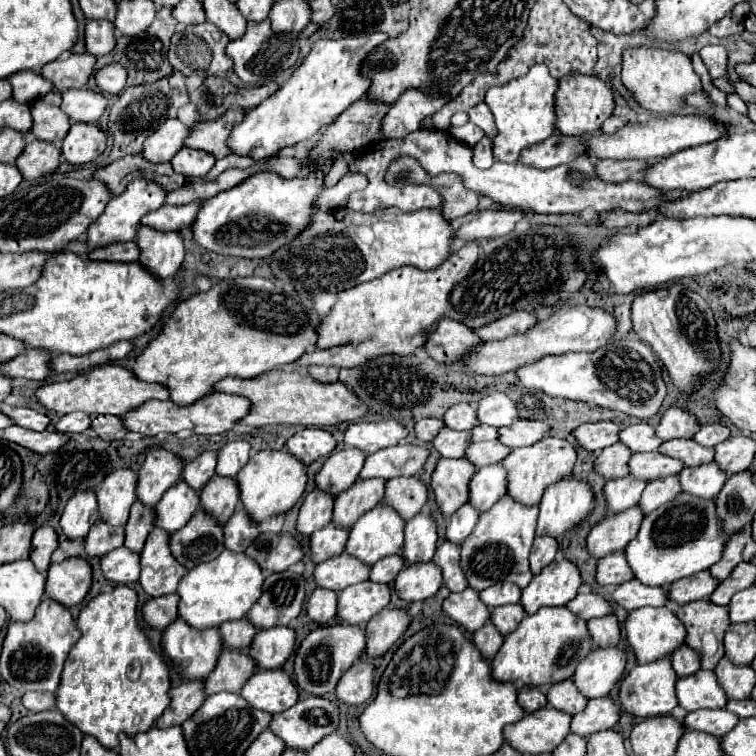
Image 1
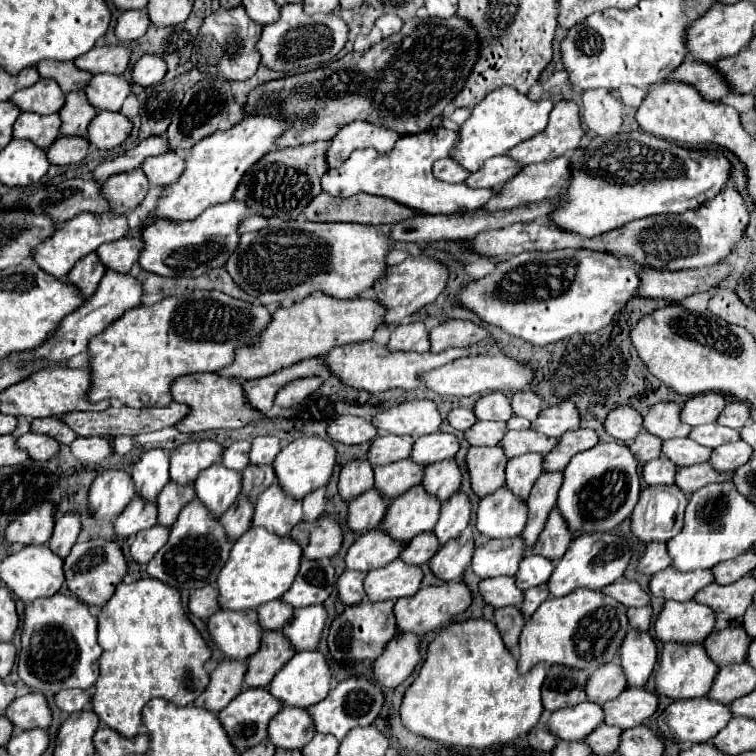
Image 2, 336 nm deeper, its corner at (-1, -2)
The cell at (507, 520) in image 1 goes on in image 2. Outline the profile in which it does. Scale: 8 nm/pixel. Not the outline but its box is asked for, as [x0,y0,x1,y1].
[521,472,563,550]

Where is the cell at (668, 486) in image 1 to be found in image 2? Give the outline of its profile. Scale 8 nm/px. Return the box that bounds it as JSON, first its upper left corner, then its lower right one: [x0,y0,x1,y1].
[675,462,733,496]

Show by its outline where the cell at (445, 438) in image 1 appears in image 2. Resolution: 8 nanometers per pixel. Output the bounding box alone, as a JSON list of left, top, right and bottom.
[465,420,507,446]

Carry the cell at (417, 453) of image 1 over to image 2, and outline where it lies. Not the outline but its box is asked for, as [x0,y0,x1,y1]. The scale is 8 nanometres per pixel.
[411,432,459,464]

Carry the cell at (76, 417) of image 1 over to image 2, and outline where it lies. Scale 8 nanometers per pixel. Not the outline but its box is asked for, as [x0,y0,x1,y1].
[17,432,59,462]

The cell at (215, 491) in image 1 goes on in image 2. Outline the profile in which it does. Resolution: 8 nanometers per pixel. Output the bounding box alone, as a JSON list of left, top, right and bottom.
[243,464,275,502]

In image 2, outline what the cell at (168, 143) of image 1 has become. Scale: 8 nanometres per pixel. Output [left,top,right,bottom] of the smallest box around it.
[101,168,149,214]

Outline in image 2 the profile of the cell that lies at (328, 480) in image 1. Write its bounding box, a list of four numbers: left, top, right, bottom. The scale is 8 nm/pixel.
[369,434,415,466]

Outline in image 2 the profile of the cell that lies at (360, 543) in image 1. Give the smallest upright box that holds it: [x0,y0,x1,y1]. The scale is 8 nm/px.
[381,484,441,542]

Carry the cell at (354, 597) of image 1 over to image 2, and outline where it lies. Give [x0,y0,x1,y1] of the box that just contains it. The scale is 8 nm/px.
[365,558,423,602]

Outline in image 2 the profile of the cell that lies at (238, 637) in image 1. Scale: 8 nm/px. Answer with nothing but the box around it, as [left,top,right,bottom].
[257,598,295,630]

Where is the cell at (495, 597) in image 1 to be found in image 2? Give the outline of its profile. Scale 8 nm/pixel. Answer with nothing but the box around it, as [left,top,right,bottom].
[517,554,555,590]

